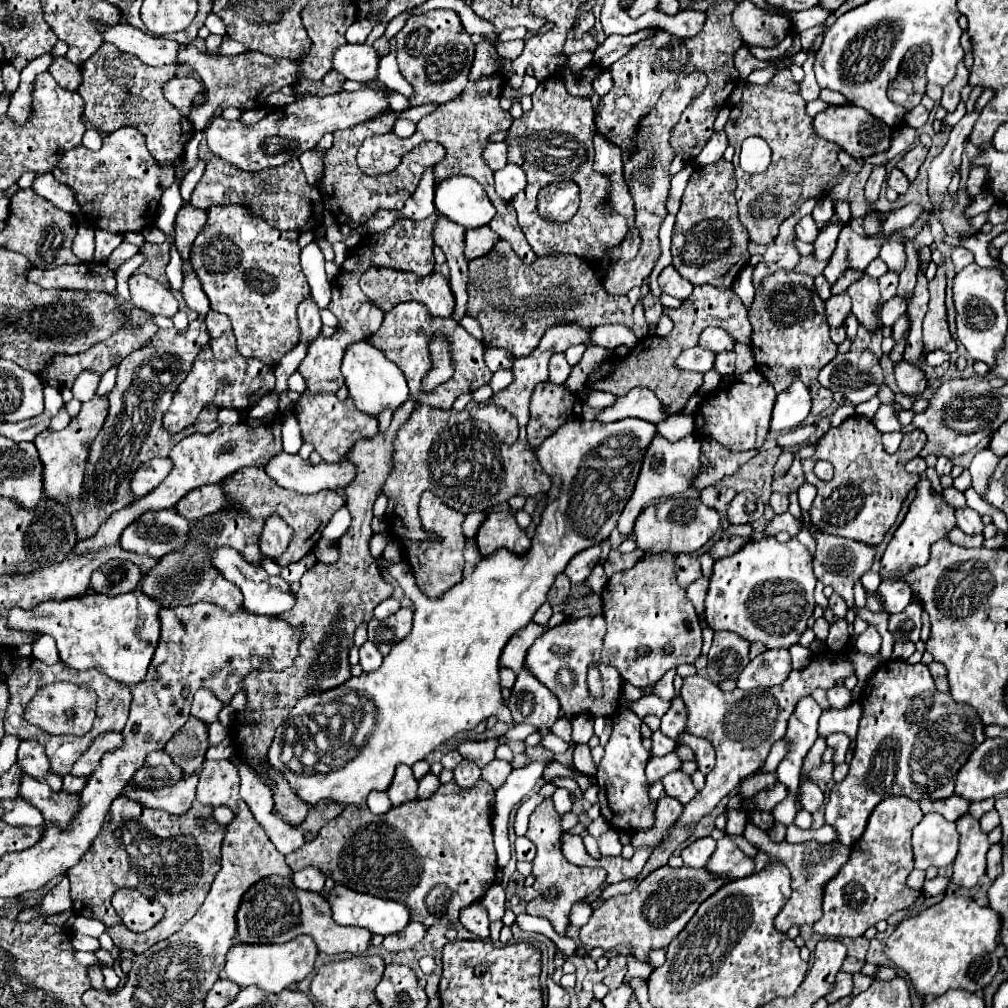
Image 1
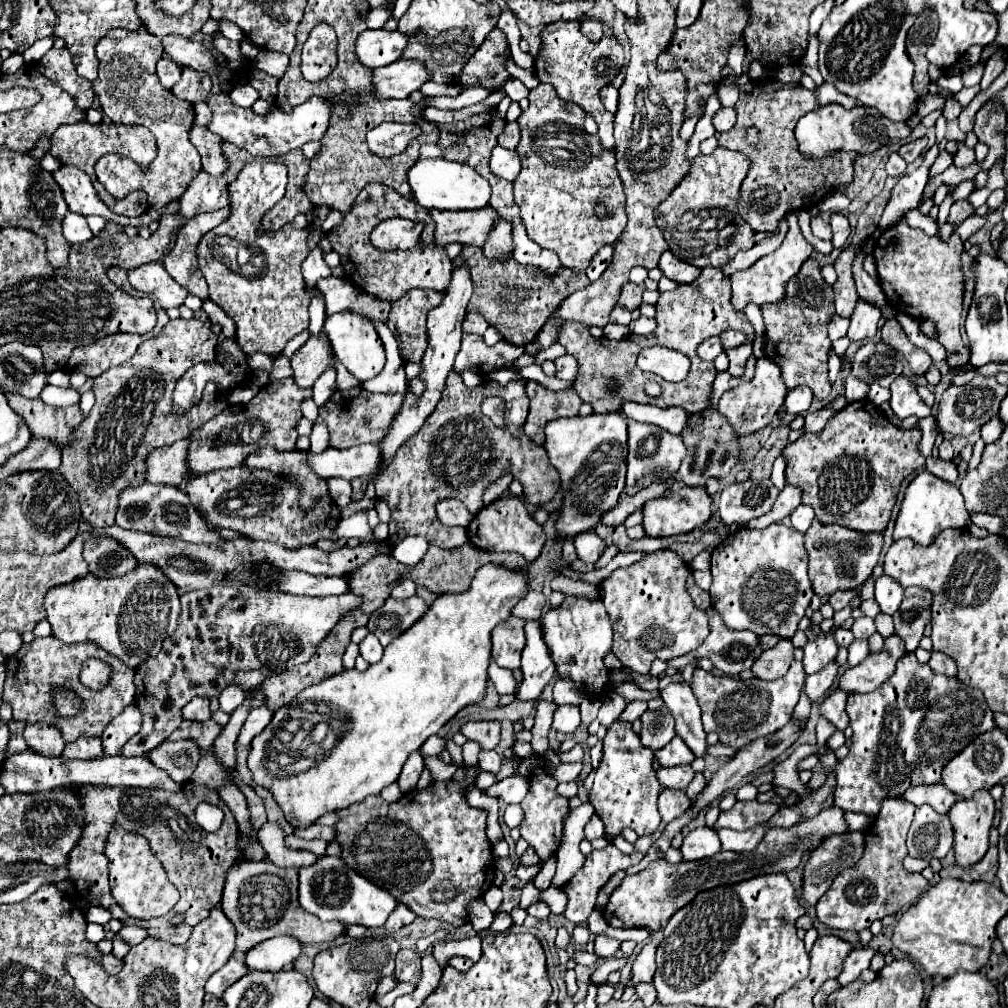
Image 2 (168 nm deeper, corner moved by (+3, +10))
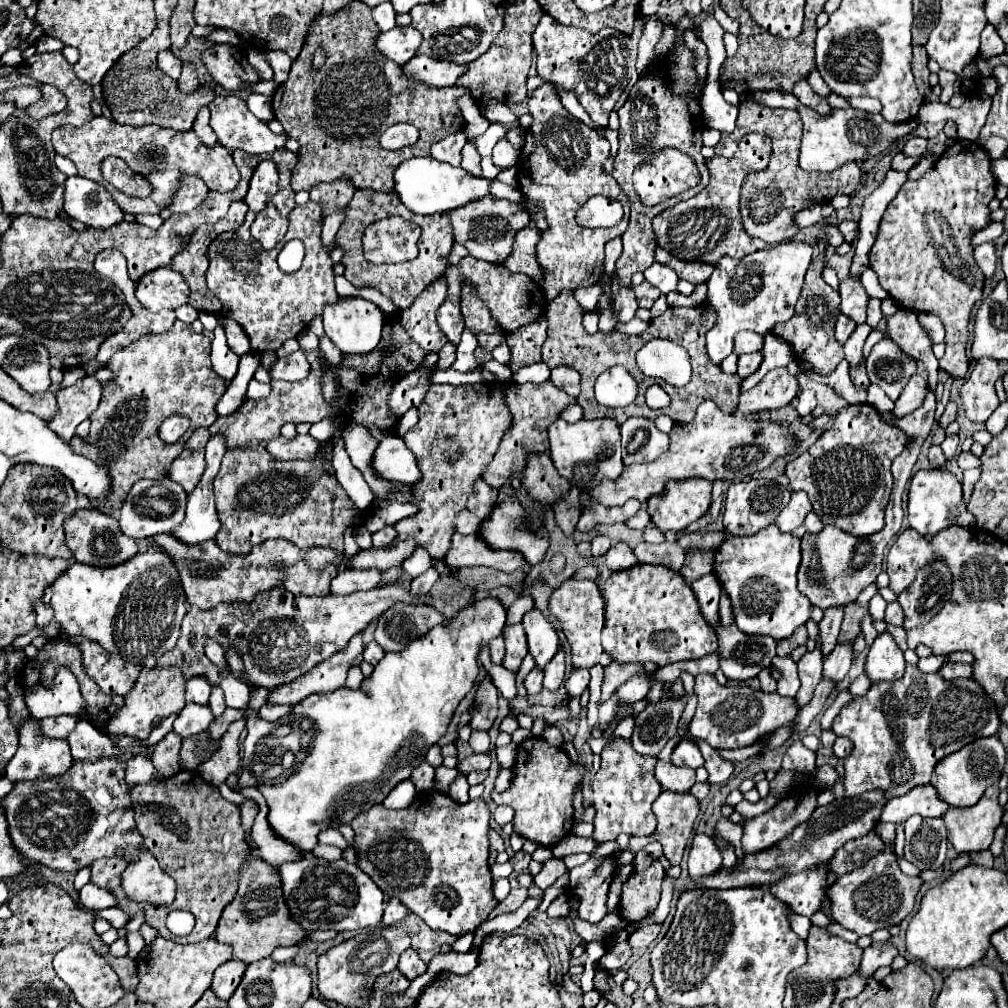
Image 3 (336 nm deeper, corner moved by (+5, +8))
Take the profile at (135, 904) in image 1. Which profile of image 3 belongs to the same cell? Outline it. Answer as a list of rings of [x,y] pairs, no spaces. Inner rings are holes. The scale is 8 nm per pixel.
[[[115,758],[99,762],[75,762],[73,770],[61,778],[39,778],[37,782],[15,784],[13,790],[1,800],[9,824],[9,838],[23,858],[61,872],[77,872],[89,866],[93,860],[115,856],[117,850],[121,850],[123,858],[127,860],[127,868],[121,874],[121,888],[125,896],[133,902],[169,906],[175,900],[175,880],[161,870],[155,856],[143,848],[143,836],[135,828],[129,784],[123,780],[123,770],[125,762]]]

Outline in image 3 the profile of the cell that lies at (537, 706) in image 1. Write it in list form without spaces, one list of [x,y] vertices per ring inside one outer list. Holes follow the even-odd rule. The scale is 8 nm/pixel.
[[[537,608],[523,616],[523,626],[529,638],[529,654],[533,656],[535,666],[543,670],[559,650],[557,630]]]

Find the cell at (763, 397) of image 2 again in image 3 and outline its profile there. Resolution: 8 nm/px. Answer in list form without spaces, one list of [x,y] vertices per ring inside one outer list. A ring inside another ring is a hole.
[[[787,368],[769,370],[763,380],[751,388],[751,398],[741,398],[733,416],[751,416],[763,410],[777,410],[787,406],[795,392],[797,380],[787,372]]]

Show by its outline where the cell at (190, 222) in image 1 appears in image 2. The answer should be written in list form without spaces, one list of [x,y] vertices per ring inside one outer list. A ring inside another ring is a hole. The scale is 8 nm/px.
[[[225,206],[215,212],[199,214],[191,218],[177,234],[177,240],[169,254],[163,258],[163,266],[167,272],[183,286],[189,290],[189,294],[199,296],[201,300],[207,300],[207,282],[199,270],[199,262],[195,256],[195,248],[199,244],[199,238],[207,234],[207,230],[219,226],[227,216],[231,214],[231,206]]]

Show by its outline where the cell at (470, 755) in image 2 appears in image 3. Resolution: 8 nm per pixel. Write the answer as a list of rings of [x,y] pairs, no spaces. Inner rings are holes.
[[[473,732],[469,738],[469,746],[473,748],[475,754],[489,752],[489,734],[487,732]]]

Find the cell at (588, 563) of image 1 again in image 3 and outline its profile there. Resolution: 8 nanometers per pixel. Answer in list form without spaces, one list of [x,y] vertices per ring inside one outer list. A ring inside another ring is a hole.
[[[595,536],[591,540],[591,554],[593,554],[593,558],[605,556],[605,552],[609,550],[609,546],[611,546],[611,540],[607,536]]]

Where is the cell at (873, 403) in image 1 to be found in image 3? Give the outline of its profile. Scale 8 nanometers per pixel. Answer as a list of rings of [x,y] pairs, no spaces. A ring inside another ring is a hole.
[[[877,384],[869,386],[869,390],[867,390],[867,404],[871,404],[879,414],[885,414],[885,412],[893,410],[893,400]]]

